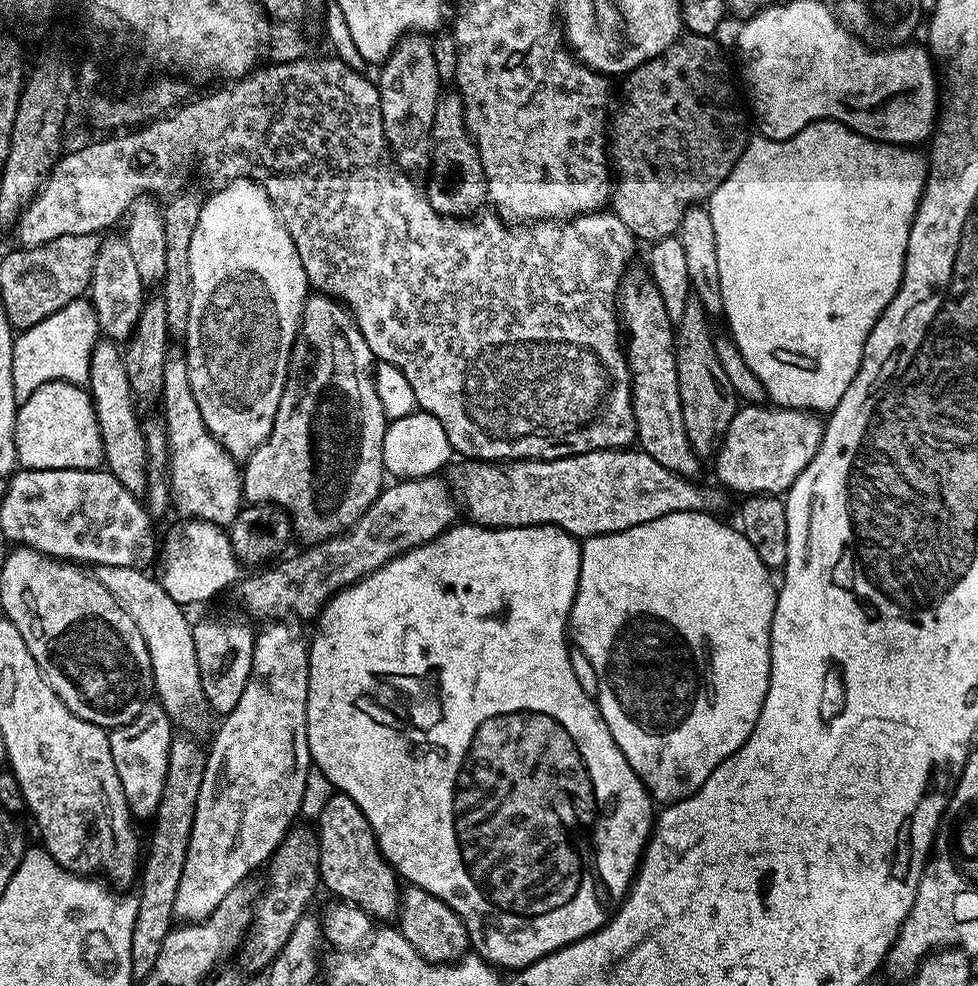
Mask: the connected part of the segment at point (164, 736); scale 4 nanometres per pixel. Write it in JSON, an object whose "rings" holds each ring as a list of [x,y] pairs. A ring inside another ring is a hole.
{"rings":[[[158,702],[145,704],[138,718],[108,732],[114,770],[118,770],[118,782],[122,782],[122,790],[128,799],[128,810],[133,817],[151,817],[155,813],[166,782],[166,766],[173,735],[173,722]]]}

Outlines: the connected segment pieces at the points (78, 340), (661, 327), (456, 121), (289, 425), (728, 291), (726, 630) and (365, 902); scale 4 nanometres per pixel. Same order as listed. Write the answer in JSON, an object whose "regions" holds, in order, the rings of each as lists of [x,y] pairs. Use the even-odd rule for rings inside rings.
{"regions":[[[[87,299],[72,300],[62,310],[42,318],[34,326],[23,329],[15,337],[12,346],[12,381],[17,401],[30,398],[43,383],[65,380],[67,383],[87,385],[90,374],[90,358],[101,335],[96,321],[96,309]]],[[[629,271],[620,281],[618,319],[626,333],[628,372],[632,376],[632,413],[639,451],[679,476],[699,477],[701,457],[690,446],[678,394],[676,334],[662,296],[647,271]]],[[[441,91],[438,102],[434,106],[434,126],[432,127],[432,177],[426,183],[426,195],[430,206],[439,216],[455,216],[472,218],[488,200],[488,183],[484,180],[482,158],[478,154],[478,146],[468,132],[464,98],[459,91]]],[[[323,294],[309,295],[304,304],[304,317],[300,319],[300,331],[296,334],[296,341],[292,347],[292,358],[288,361],[288,373],[282,390],[282,398],[278,402],[276,421],[270,434],[255,450],[249,454],[248,459],[242,464],[242,483],[244,486],[244,500],[248,504],[276,504],[288,514],[292,521],[292,530],[295,539],[305,540],[305,545],[311,546],[328,540],[331,536],[338,536],[341,532],[348,531],[359,522],[366,509],[379,498],[386,487],[386,473],[384,459],[382,458],[382,442],[386,417],[382,410],[382,402],[378,402],[376,382],[374,379],[374,357],[370,346],[366,346],[366,338],[362,338],[362,330],[358,330],[352,313],[344,307],[343,303],[333,300]]],[[[819,120],[810,126],[806,126],[800,133],[796,136],[791,136],[788,140],[749,139],[742,158],[736,163],[734,170],[726,178],[726,182],[722,182],[722,186],[718,186],[718,190],[714,190],[714,194],[706,201],[706,207],[710,214],[710,222],[714,222],[714,242],[718,242],[718,275],[720,282],[722,282],[723,319],[725,321],[728,320],[729,329],[727,328],[727,331],[730,333],[732,341],[738,346],[738,350],[742,354],[746,366],[750,366],[752,373],[762,382],[767,399],[773,405],[781,408],[802,408],[817,414],[828,414],[838,406],[838,402],[842,402],[842,394],[846,394],[846,386],[850,386],[850,382],[854,382],[854,374],[858,374],[858,370],[860,369],[860,363],[864,357],[866,338],[870,334],[870,330],[874,330],[878,318],[886,310],[886,306],[892,301],[897,290],[900,289],[902,274],[904,273],[904,259],[908,257],[910,230],[912,229],[912,223],[916,221],[916,211],[920,205],[920,199],[924,193],[927,181],[928,160],[925,153],[923,156],[920,150],[917,150],[915,147],[902,144],[883,144],[882,142],[871,140],[862,134],[858,134],[854,129],[846,127],[845,124],[839,124],[837,120]]],[[[679,512],[654,518],[642,526],[622,530],[605,536],[589,536],[580,550],[580,581],[572,612],[568,616],[570,640],[575,647],[590,658],[594,670],[598,670],[600,695],[598,707],[618,750],[630,762],[638,778],[648,789],[653,801],[675,802],[685,800],[698,791],[710,778],[710,774],[730,754],[734,754],[750,738],[758,722],[758,714],[766,702],[766,690],[770,686],[770,626],[776,609],[776,593],[772,580],[766,574],[758,550],[750,546],[743,531],[719,524],[715,515],[707,512]]],[[[344,793],[331,795],[320,810],[316,826],[317,867],[323,887],[336,895],[333,897],[355,904],[377,921],[391,921],[388,919],[397,915],[402,891],[401,885],[396,885],[398,877],[392,865],[373,847],[372,827],[354,800]]]]}

